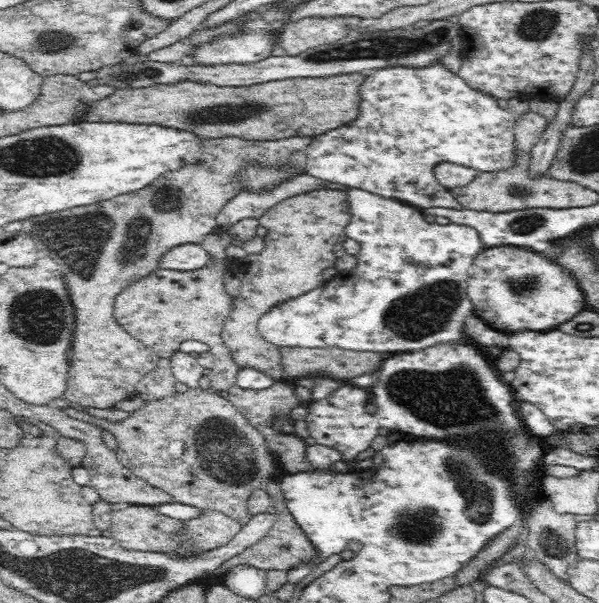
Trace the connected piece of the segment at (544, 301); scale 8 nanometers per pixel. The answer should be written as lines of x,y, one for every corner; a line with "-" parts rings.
514,246
486,247
478,253
470,267
469,287
466,292
474,304
475,317
481,317
487,325
499,331
553,330
557,325
583,310
583,294
571,274
567,277
567,272
558,263
549,261
540,252

